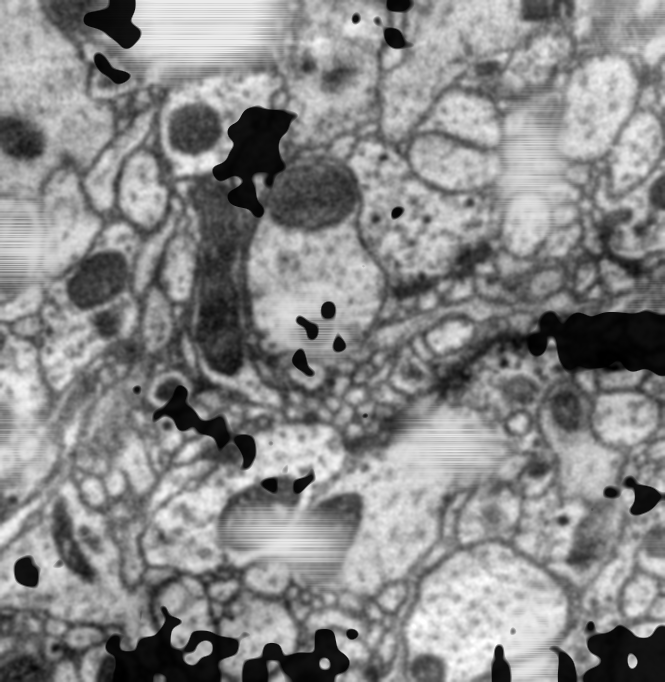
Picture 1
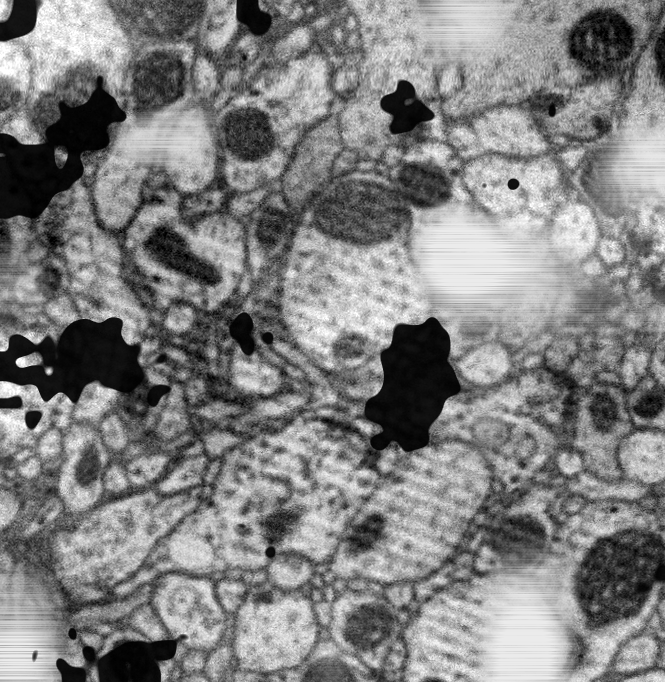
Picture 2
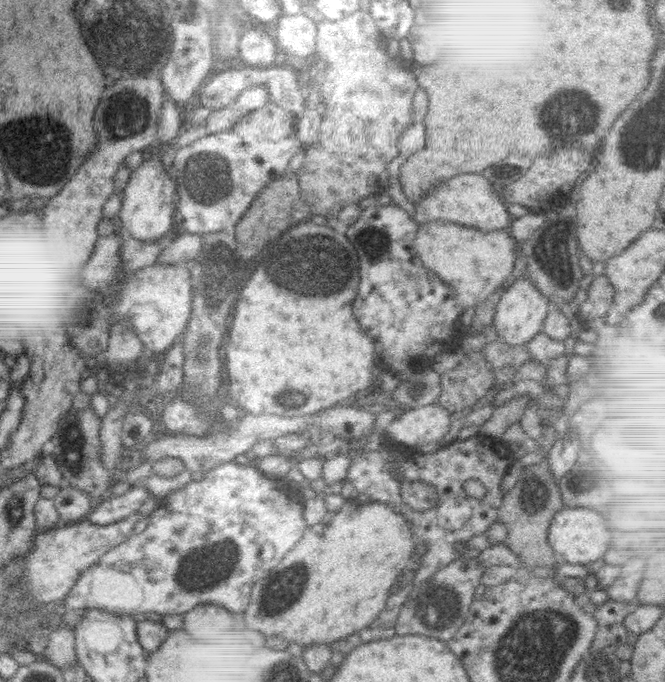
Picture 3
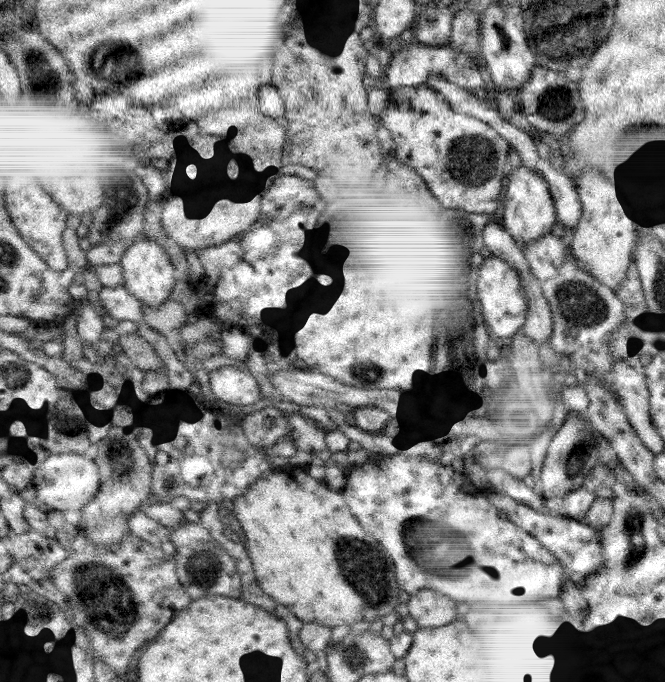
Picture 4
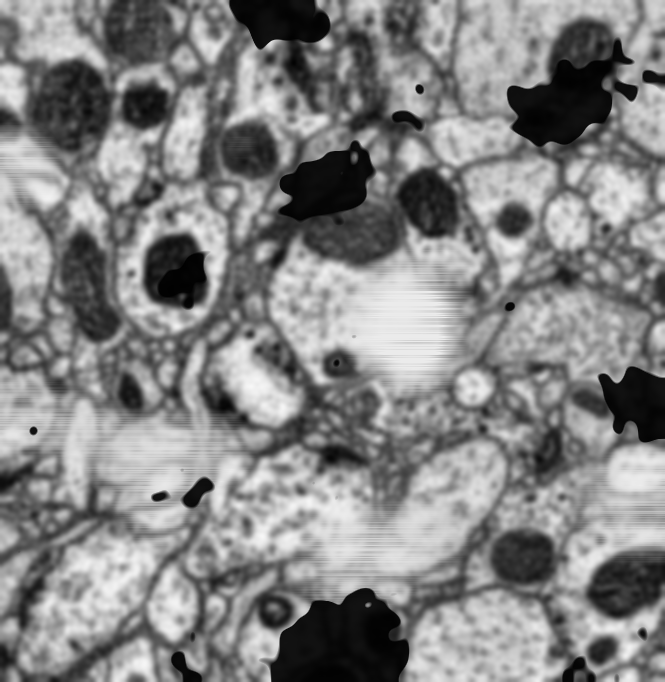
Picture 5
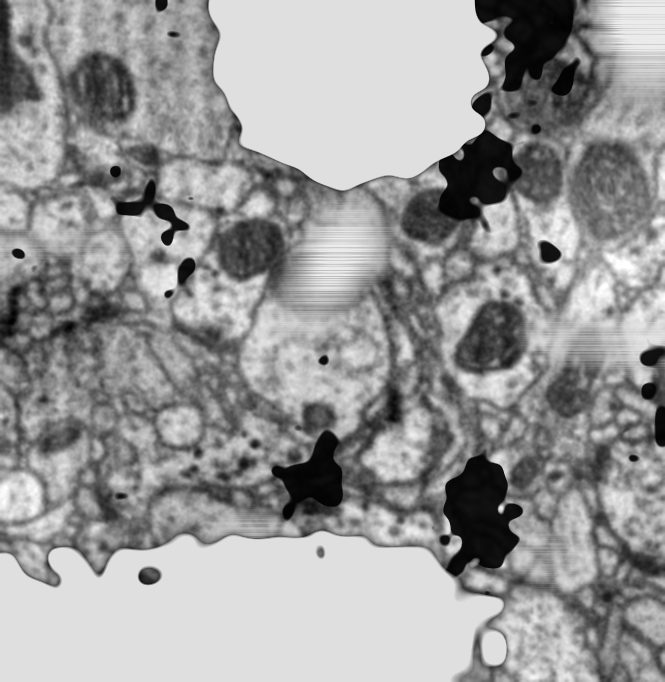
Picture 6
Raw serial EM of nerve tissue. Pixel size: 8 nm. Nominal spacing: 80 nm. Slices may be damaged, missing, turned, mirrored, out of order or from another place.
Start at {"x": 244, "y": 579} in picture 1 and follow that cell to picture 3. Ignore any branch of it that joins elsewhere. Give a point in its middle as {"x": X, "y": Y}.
{"x": 205, "y": 622}

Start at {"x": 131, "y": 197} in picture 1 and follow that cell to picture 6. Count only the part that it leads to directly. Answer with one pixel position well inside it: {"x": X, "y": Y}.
{"x": 494, "y": 234}

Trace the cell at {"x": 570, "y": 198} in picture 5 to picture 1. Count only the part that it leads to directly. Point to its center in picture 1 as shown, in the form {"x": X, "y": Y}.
{"x": 526, "y": 221}

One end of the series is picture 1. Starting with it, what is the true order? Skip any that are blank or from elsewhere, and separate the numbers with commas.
1, 4, 3, 2, 6, 5

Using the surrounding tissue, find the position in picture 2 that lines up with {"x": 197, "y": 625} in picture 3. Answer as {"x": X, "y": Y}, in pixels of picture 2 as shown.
{"x": 279, "y": 581}

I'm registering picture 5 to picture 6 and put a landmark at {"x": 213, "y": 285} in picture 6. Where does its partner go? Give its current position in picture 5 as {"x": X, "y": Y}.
{"x": 459, "y": 243}

